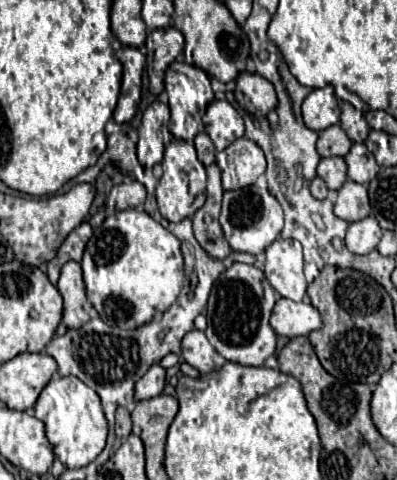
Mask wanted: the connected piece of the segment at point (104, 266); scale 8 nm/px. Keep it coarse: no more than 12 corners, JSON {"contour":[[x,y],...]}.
{"contour":[[136,208],[86,244],[100,318],[138,328],[184,282],[180,242]]}

